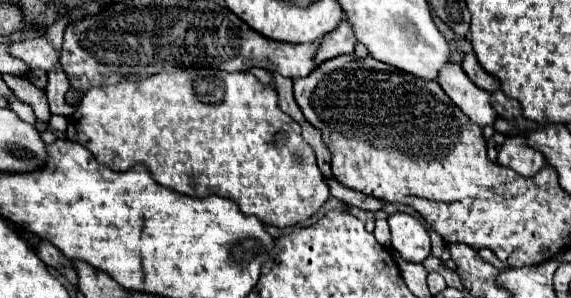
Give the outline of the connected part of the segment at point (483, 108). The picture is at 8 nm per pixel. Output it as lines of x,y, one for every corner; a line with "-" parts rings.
448,62
436,80
442,90
448,94
448,98
478,126
494,124
496,112
490,106
490,92
482,92
476,88
470,78
464,74
460,64

